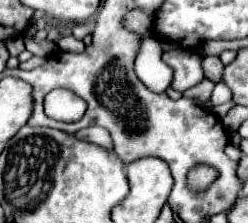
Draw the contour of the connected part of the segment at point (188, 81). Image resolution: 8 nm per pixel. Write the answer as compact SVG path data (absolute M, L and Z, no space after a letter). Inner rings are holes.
M177 48L172 54L162 56L174 70L174 80L172 88L184 92L204 80L204 70L202 70L202 54L191 53L182 48Z

